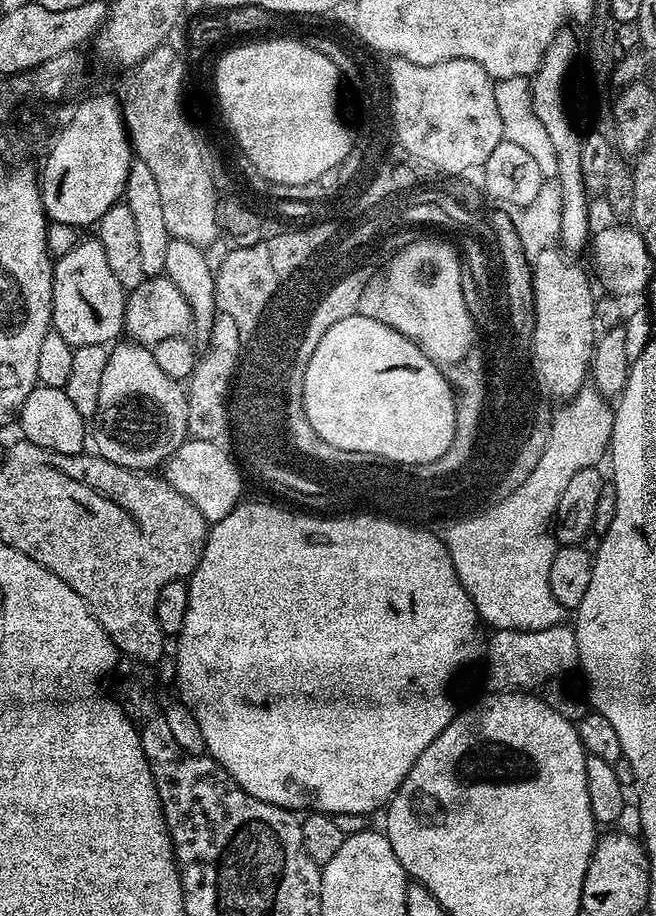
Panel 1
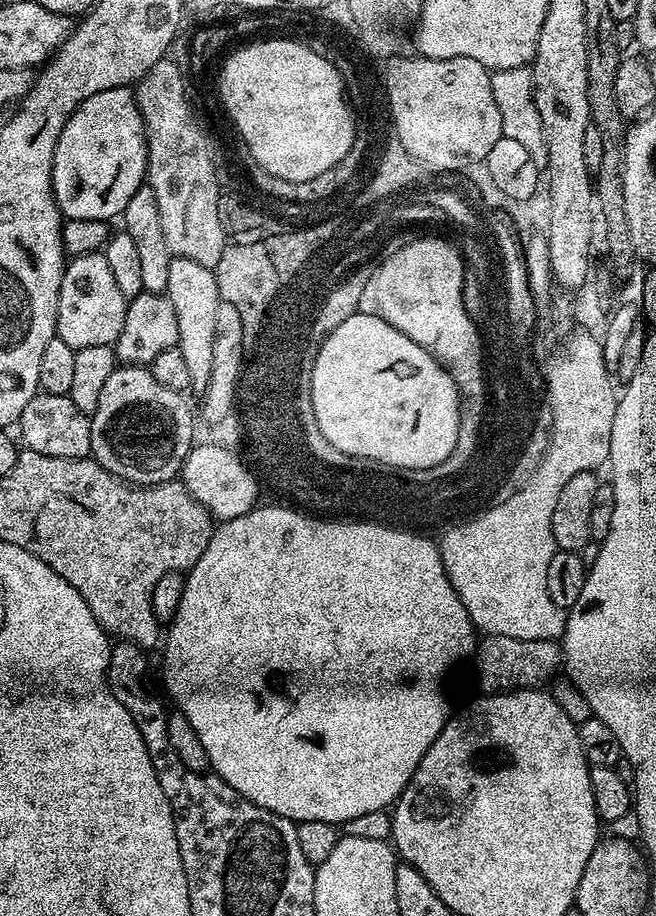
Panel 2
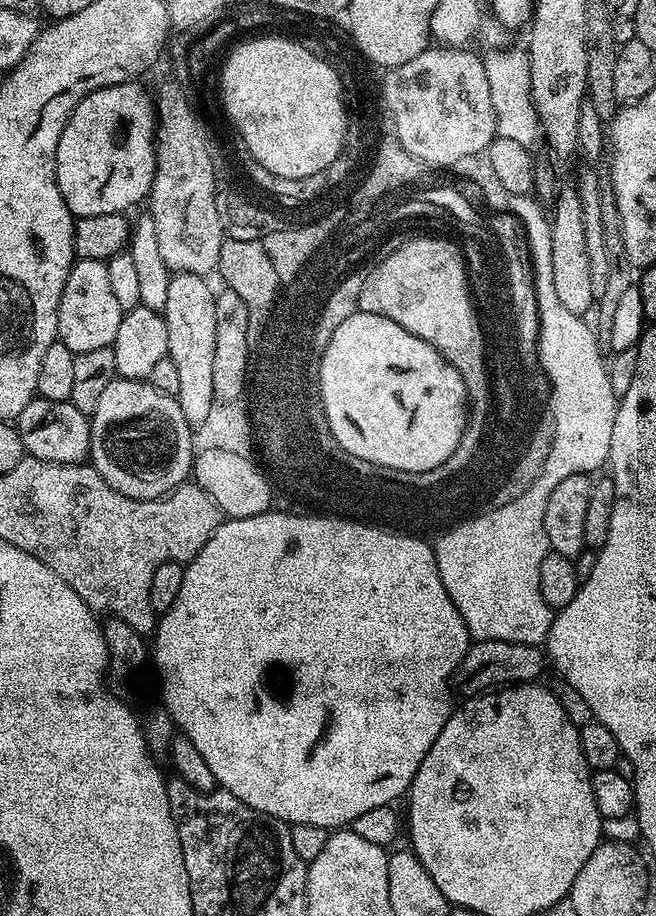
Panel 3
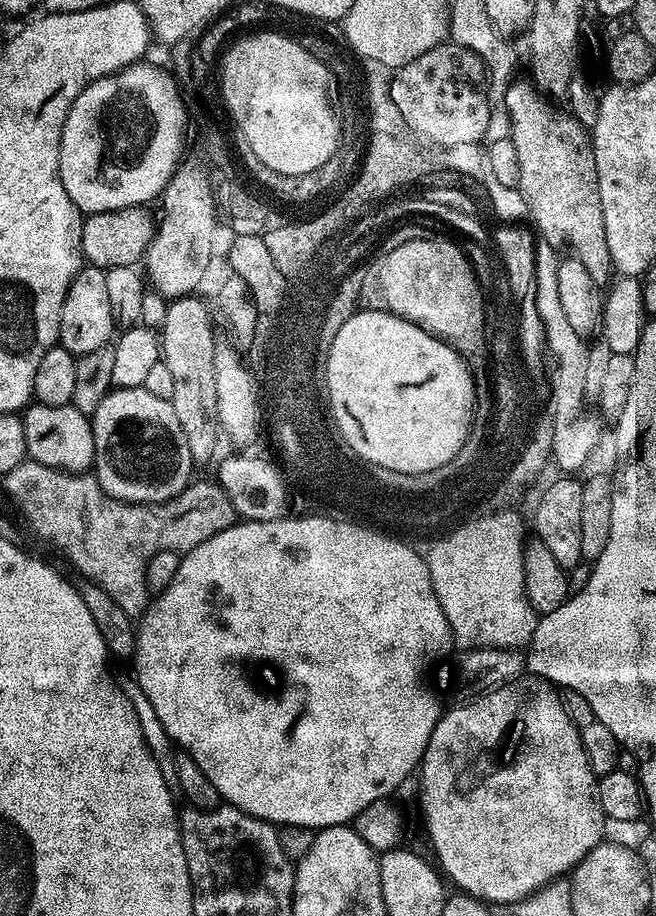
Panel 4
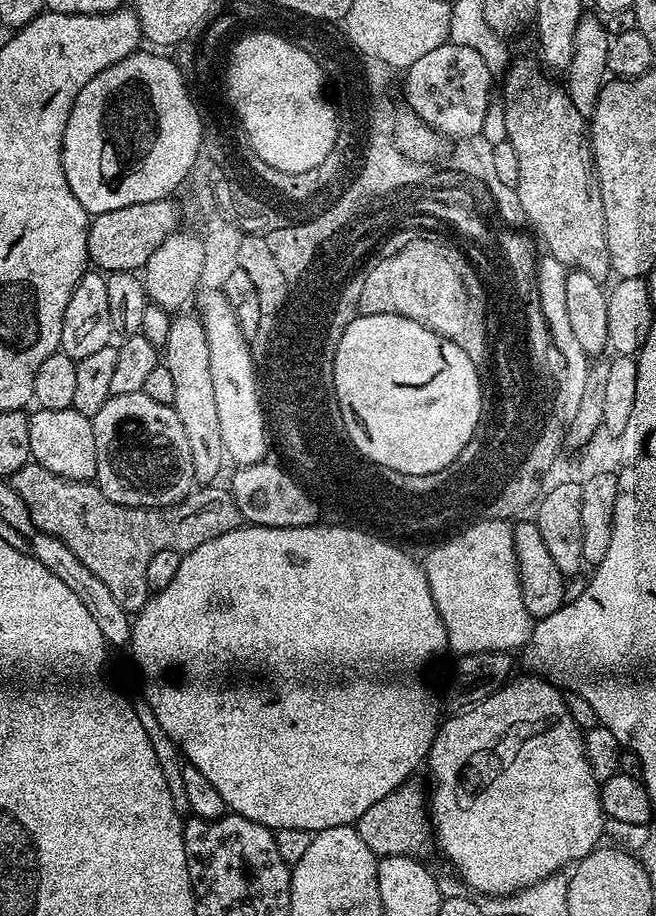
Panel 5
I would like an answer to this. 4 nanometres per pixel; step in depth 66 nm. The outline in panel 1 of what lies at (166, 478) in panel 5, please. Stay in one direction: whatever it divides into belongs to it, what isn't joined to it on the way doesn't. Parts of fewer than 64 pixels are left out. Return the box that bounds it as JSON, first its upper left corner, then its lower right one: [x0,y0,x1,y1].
[90,342,189,473]

